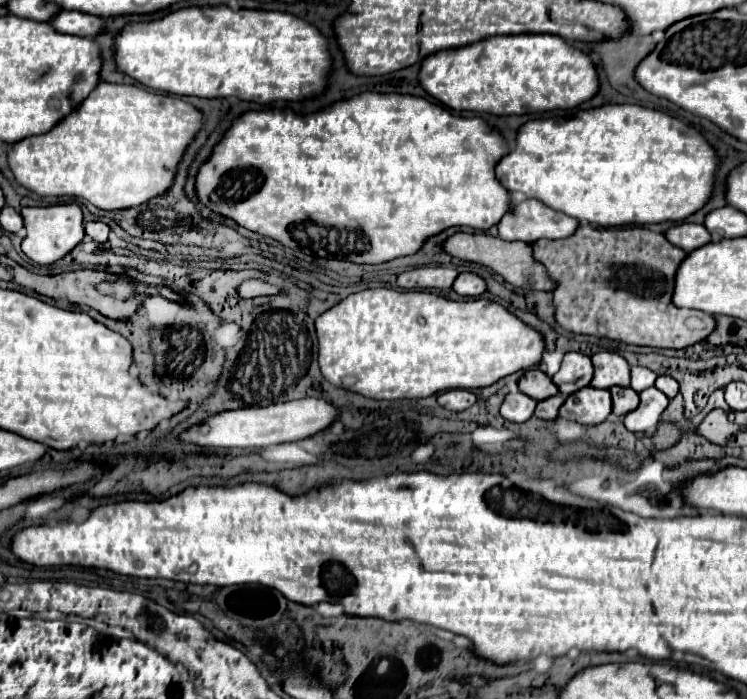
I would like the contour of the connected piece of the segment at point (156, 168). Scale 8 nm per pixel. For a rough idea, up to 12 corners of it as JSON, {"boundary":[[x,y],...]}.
{"boundary":[[102,81],[8,153],[38,195],[104,211],[174,183],[194,105]]}

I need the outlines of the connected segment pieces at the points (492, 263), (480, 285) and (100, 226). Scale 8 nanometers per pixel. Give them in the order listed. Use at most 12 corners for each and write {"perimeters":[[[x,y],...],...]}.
{"perimeters":[[[456,233],[452,257],[490,267],[514,287],[554,291],[528,243]],[[460,273],[452,289],[464,297],[486,293],[476,273]],[[100,221],[86,223],[86,235],[98,243],[108,239],[110,227]]]}

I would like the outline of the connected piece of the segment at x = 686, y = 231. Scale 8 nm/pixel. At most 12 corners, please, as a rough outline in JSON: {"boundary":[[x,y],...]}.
{"boundary":[[696,223],[668,229],[670,243],[692,253],[712,241],[708,229]]}

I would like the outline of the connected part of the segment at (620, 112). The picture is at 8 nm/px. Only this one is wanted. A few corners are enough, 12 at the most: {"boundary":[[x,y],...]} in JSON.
{"boundary":[[676,117],[528,121],[506,189],[580,223],[676,223],[720,155]]}

